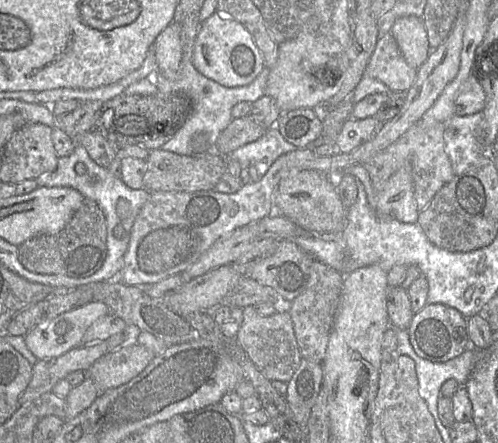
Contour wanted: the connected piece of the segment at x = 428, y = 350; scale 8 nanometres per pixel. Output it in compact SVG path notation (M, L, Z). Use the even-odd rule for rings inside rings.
M427 304L414 314L408 327L410 343L420 357L433 362L446 362L461 355L470 346L467 318L444 304Z

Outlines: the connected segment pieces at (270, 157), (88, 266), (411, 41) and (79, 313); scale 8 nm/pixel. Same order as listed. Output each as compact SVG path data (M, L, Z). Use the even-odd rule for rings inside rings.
M273 126L256 141L237 148L226 157L238 161L242 168L248 168L254 164L260 177L263 177L276 159L296 149Z
M84 198L66 226L57 233L39 234L19 246L18 258L27 270L37 274L87 277L98 271L107 256L106 218L99 205Z
M412 15L398 18L390 35L395 39L407 64L418 70L431 52L422 18Z
M89 302L40 324L43 329L36 335L33 335L33 328L24 336L25 343L38 360L58 357L81 345L86 330L108 313L110 311L105 303Z

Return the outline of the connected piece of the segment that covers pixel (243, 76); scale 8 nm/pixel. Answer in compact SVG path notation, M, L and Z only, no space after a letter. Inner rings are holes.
M216 12L200 24L192 64L200 74L225 87L248 85L264 67L262 55L247 29L234 19Z

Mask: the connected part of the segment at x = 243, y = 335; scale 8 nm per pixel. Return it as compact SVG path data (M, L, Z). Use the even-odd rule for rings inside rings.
M254 306L243 308L243 320L235 340L256 365L259 371L270 381L288 382L301 362L301 353L295 337L289 311L285 308L271 316L260 315Z

